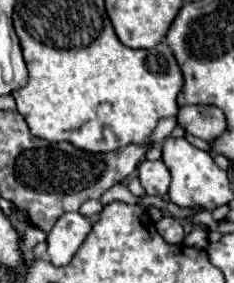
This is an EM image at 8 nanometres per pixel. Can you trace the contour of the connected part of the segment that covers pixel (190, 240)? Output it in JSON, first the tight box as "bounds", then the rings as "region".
{"bounds":[182,228,208,248],"region":[[[194,228],[182,242],[184,246],[194,246],[194,248],[206,248],[208,246],[208,236],[204,232],[204,228]]]}

